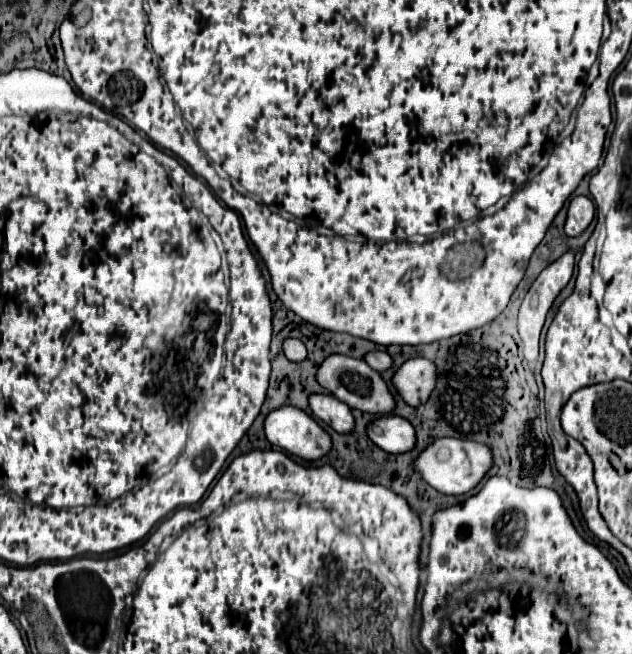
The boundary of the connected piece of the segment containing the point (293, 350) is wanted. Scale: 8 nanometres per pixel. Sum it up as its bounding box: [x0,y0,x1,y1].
[283,338,307,362]

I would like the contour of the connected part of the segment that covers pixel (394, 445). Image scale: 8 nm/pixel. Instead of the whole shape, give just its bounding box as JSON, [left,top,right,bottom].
[367,416,415,454]

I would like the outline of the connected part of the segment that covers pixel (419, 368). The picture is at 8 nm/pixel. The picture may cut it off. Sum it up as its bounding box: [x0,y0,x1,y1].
[393,358,435,404]

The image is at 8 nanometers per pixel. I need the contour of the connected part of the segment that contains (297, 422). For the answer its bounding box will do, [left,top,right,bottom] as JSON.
[265,406,331,460]

